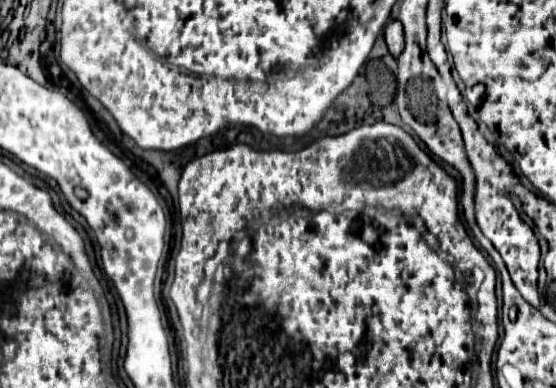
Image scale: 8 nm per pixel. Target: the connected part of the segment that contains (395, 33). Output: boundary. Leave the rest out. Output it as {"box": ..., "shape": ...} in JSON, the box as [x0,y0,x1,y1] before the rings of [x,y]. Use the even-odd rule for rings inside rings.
{"box":[385,20,405,58],"shape":[[[391,20],[387,24],[387,28],[385,28],[385,42],[387,42],[389,52],[397,58],[401,54],[401,50],[403,50],[403,42],[405,42],[403,26],[399,24],[399,20]]]}

